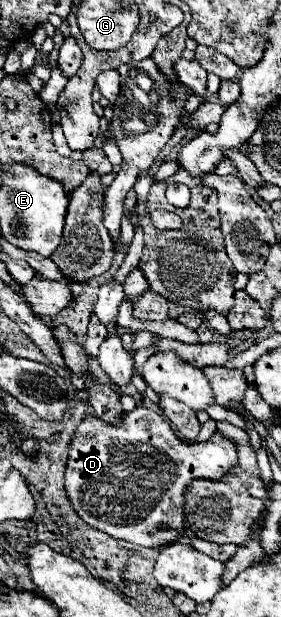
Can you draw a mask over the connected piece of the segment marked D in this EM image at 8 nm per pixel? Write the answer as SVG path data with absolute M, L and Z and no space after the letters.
M138 406L128 412L120 424L106 424L96 416L88 416L78 424L68 452L66 492L74 510L92 528L138 546L164 548L170 542L184 538L184 494L188 490L188 482L194 478L220 480L228 470L232 470L236 458L236 444L220 432L214 432L206 442L188 442L176 436L162 414Z

